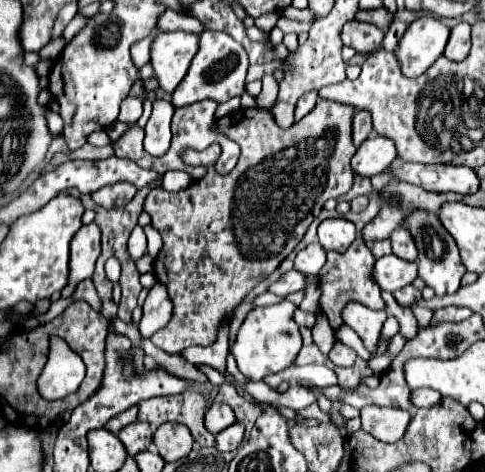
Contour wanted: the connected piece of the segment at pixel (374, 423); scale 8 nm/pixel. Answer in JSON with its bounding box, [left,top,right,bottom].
[360,406,412,443]

